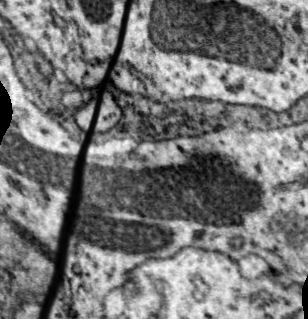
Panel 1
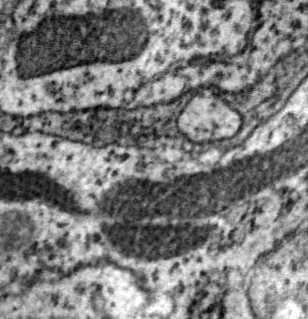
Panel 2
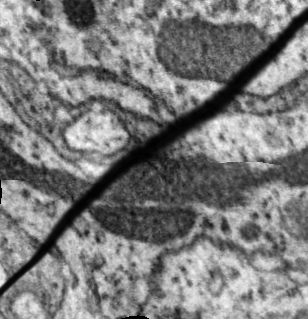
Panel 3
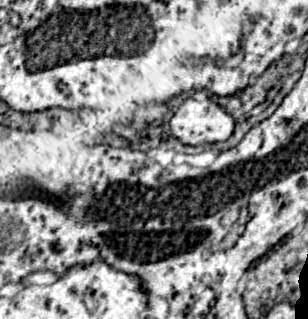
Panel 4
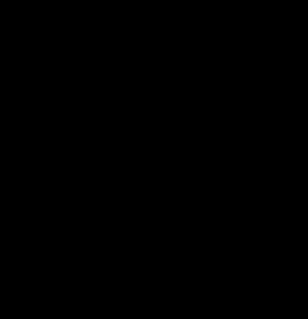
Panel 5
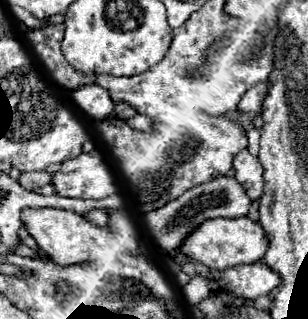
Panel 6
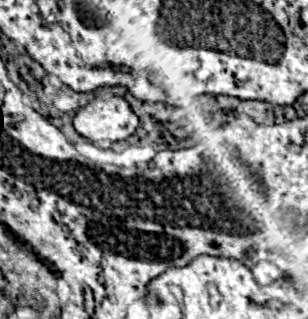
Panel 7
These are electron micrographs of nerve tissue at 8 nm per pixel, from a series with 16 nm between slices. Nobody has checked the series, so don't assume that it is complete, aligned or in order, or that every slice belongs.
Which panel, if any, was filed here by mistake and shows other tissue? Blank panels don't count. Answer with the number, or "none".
6

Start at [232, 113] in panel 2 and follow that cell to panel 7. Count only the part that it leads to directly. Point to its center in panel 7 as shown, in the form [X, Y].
[101, 120]

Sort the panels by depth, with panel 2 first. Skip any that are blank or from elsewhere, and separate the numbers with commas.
2, 4, 3, 1, 7

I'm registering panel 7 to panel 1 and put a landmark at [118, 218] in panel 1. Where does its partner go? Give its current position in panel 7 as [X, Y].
[142, 229]

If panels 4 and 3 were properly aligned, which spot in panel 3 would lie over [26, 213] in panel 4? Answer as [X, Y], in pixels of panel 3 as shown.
[280, 198]

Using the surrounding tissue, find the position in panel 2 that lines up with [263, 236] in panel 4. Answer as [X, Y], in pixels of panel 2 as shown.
[270, 232]

